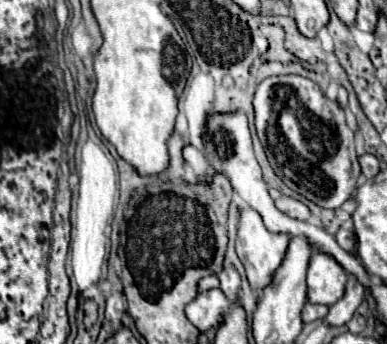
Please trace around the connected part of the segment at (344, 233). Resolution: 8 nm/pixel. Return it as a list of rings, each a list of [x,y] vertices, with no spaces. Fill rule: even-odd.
[[[340,228],[340,230],[336,232],[336,240],[338,240],[340,248],[344,248],[346,252],[350,252],[350,254],[356,252],[356,240],[354,240],[354,234],[352,234],[352,232]]]

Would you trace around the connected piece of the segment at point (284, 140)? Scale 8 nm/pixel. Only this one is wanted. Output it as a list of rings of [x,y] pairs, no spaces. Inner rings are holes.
[[[304,76],[266,78],[254,94],[256,130],[276,176],[316,206],[336,210],[352,198],[360,176],[354,152],[354,132],[346,126],[344,110],[328,100]]]

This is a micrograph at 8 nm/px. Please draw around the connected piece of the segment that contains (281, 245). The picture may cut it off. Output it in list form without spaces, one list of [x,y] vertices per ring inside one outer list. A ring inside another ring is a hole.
[[[252,208],[240,212],[236,252],[246,268],[246,276],[254,292],[260,292],[262,288],[266,288],[266,284],[270,284],[270,276],[274,276],[274,272],[278,270],[278,264],[282,264],[282,252],[286,252],[286,244],[290,244],[290,236],[268,232],[258,212],[254,212]]]

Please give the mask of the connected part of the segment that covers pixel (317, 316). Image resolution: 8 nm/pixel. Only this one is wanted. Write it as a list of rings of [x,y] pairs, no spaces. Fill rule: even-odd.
[[[306,302],[304,310],[302,310],[302,320],[308,324],[314,320],[322,320],[326,314],[328,314],[328,306],[318,306],[318,304]]]

